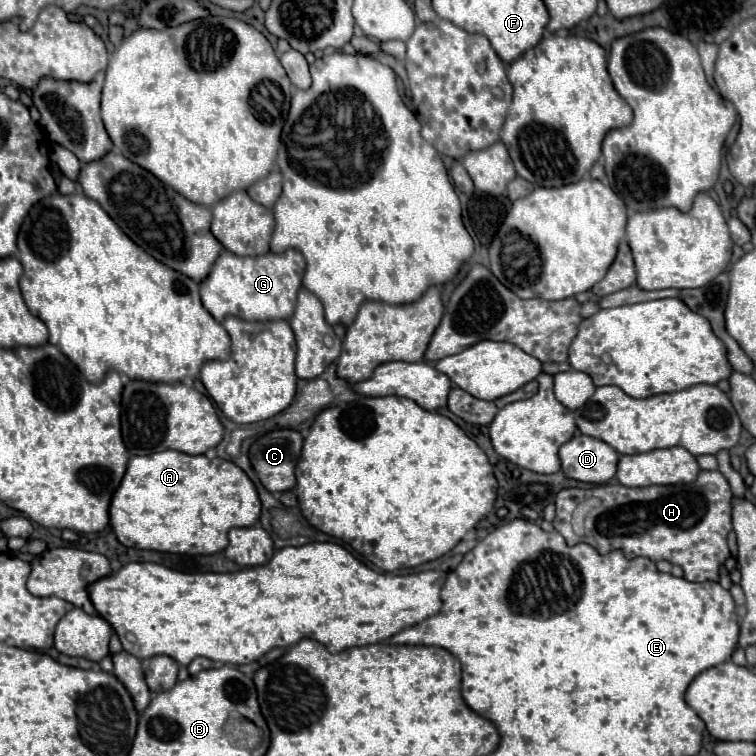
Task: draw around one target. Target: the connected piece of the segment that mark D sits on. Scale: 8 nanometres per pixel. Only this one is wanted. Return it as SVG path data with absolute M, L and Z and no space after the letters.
M582 433L560 447L564 475L584 483L608 483L616 475L618 459L618 451L608 443Z

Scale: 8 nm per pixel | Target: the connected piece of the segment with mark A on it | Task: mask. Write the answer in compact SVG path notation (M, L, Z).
M160 451L154 455L144 455L144 457L132 457L126 469L126 475L118 487L118 491L112 497L112 505L110 505L110 525L118 537L118 541L126 547L138 547L138 549L154 549L154 551L162 551L162 553L178 553L178 555L212 555L222 551L228 545L228 531L234 527L252 527L262 511L262 503L258 497L258 491L254 487L254 483L248 479L248 475L232 461L214 457L208 459L206 455L186 455L182 451Z

